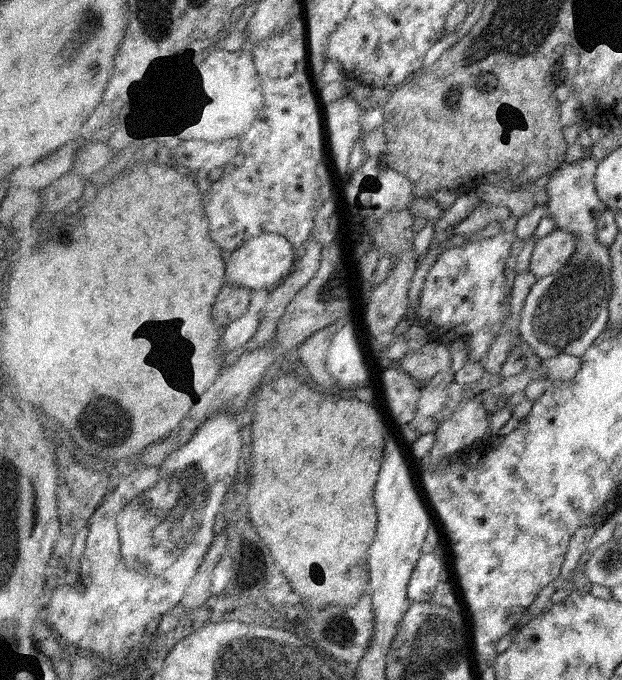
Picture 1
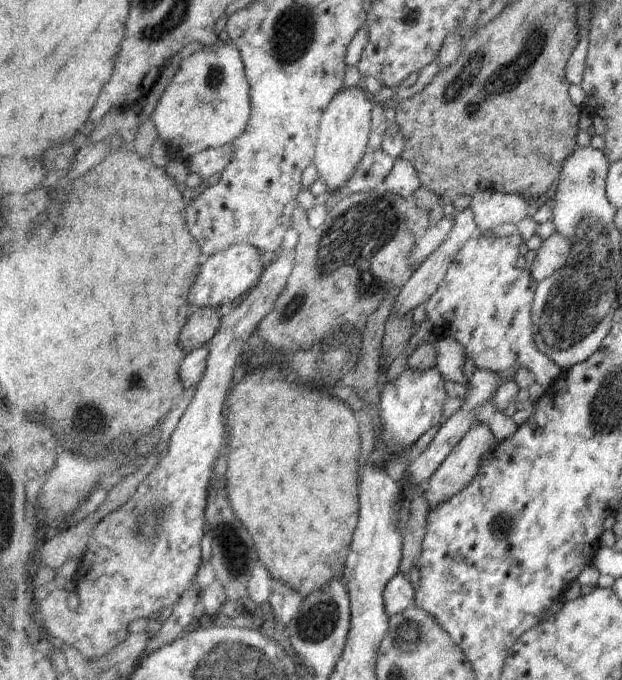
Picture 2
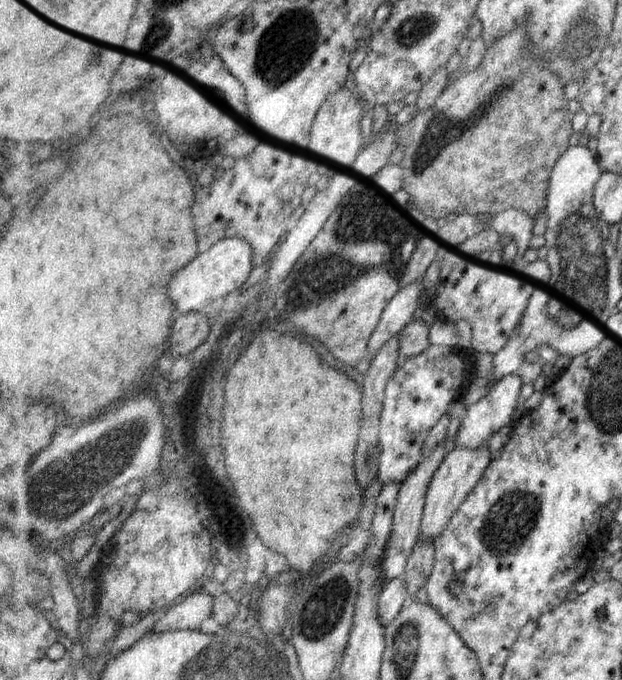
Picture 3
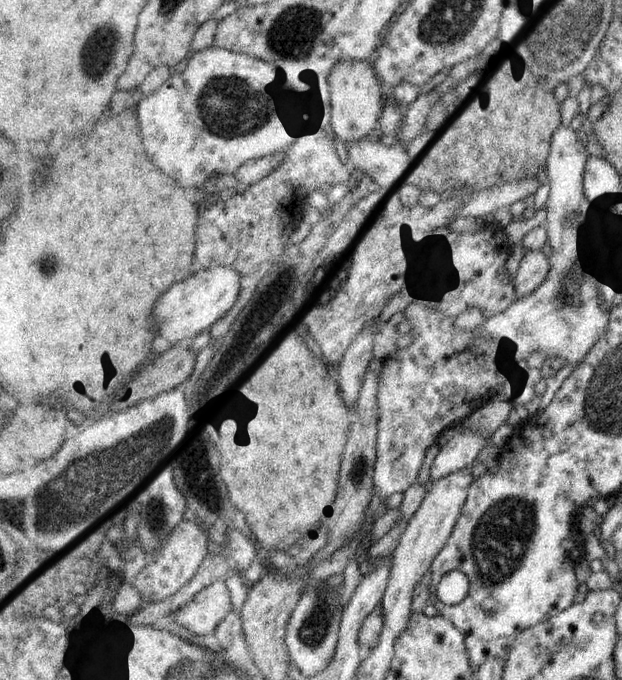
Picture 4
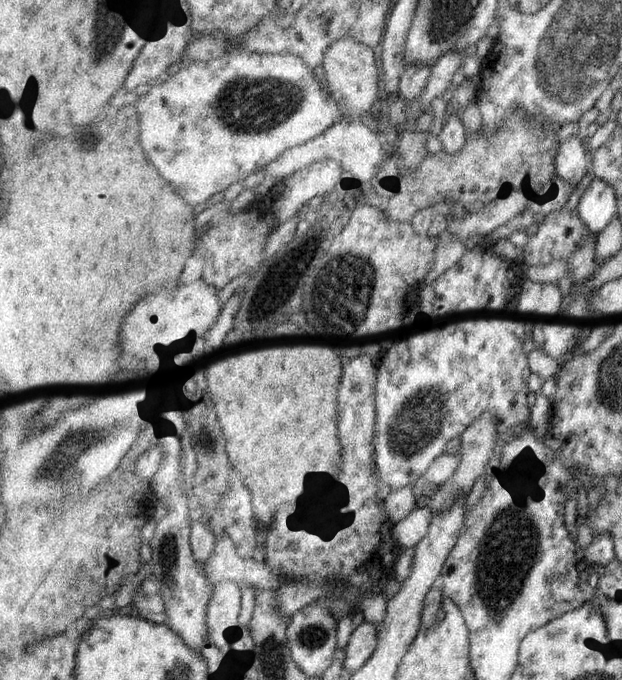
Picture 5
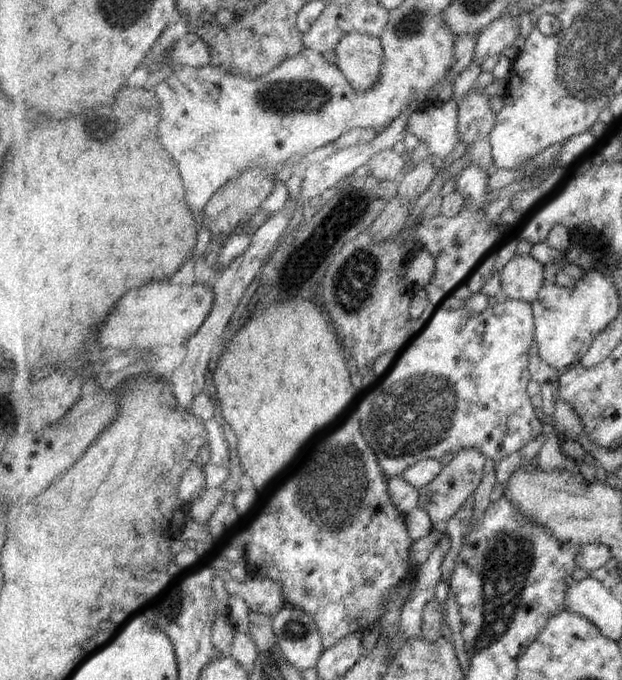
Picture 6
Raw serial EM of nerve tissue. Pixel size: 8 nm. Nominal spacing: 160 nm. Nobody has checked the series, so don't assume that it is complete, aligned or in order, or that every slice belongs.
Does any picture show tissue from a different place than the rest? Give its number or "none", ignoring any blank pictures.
none

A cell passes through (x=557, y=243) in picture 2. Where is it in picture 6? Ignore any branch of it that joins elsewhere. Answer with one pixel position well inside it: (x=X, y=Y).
(x=524, y=277)

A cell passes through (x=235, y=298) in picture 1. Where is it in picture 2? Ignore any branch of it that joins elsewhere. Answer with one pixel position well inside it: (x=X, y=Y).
(x=202, y=328)

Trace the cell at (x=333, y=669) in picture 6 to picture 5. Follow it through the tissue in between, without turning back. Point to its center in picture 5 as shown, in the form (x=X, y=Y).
(x=363, y=643)

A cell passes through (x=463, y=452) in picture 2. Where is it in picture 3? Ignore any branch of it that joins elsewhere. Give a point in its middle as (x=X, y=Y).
(x=460, y=474)

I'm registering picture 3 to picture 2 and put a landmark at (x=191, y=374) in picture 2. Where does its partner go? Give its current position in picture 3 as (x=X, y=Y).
(x=195, y=366)

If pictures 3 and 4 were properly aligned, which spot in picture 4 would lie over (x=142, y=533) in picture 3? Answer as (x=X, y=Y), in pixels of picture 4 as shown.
(x=130, y=527)

